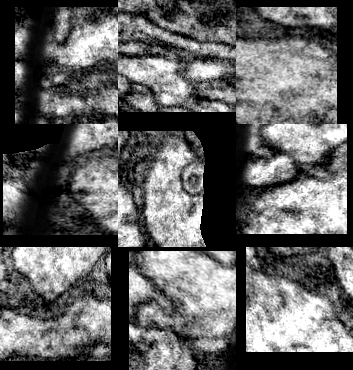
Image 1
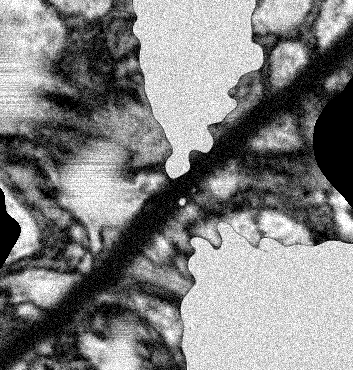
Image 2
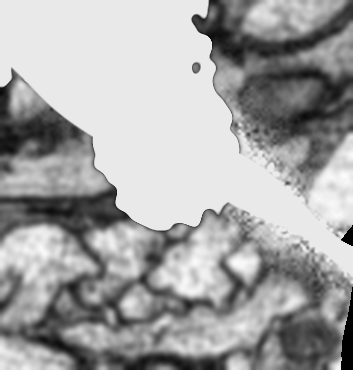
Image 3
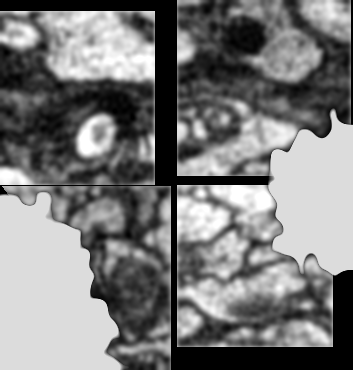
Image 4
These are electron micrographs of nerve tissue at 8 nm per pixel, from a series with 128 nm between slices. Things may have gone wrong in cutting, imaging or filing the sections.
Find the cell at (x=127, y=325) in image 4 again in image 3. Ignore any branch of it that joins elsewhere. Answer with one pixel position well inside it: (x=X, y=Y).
(x=246, y=267)

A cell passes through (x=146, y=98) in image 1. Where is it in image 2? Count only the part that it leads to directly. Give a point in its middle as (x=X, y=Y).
(x=76, y=233)

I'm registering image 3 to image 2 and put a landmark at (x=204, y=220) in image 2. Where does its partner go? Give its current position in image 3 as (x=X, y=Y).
(x=101, y=252)

